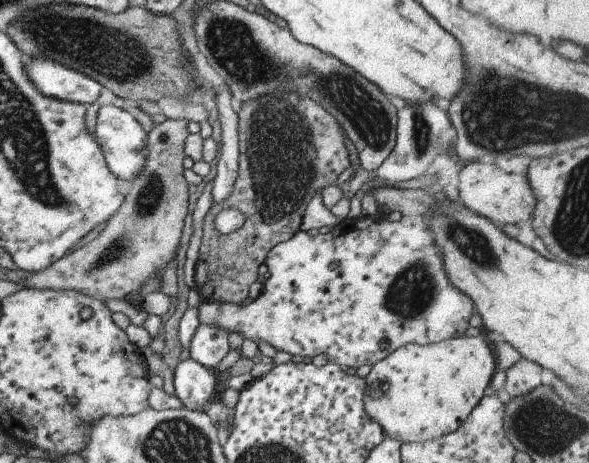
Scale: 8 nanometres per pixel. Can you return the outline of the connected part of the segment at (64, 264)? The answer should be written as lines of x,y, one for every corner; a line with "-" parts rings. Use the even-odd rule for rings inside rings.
167,118
153,126
147,134
145,166
132,181
121,208
109,219
101,234
83,248
61,257
46,269
23,278
20,286
37,290
75,290
100,301
127,299
139,293
141,286
159,276
169,262
175,260
181,232
185,226
190,188
183,168
185,142
189,136
189,120

